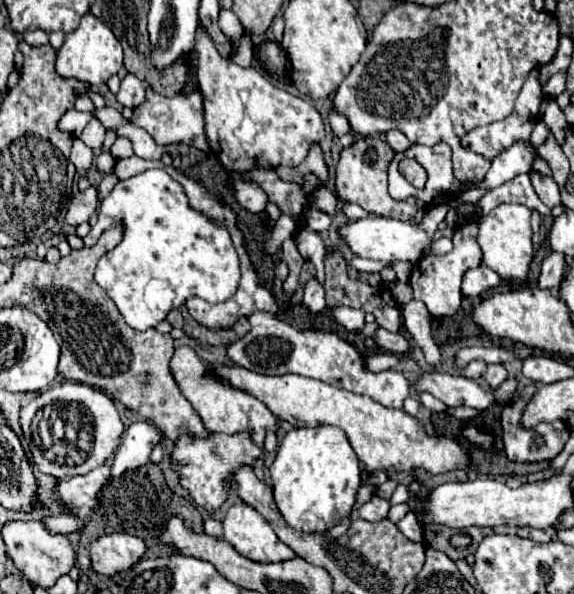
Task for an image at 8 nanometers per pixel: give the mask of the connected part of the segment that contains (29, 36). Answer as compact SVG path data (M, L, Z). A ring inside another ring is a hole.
M26 30L22 34L22 38L32 46L42 46L42 44L48 42L48 32L44 32L44 30Z

